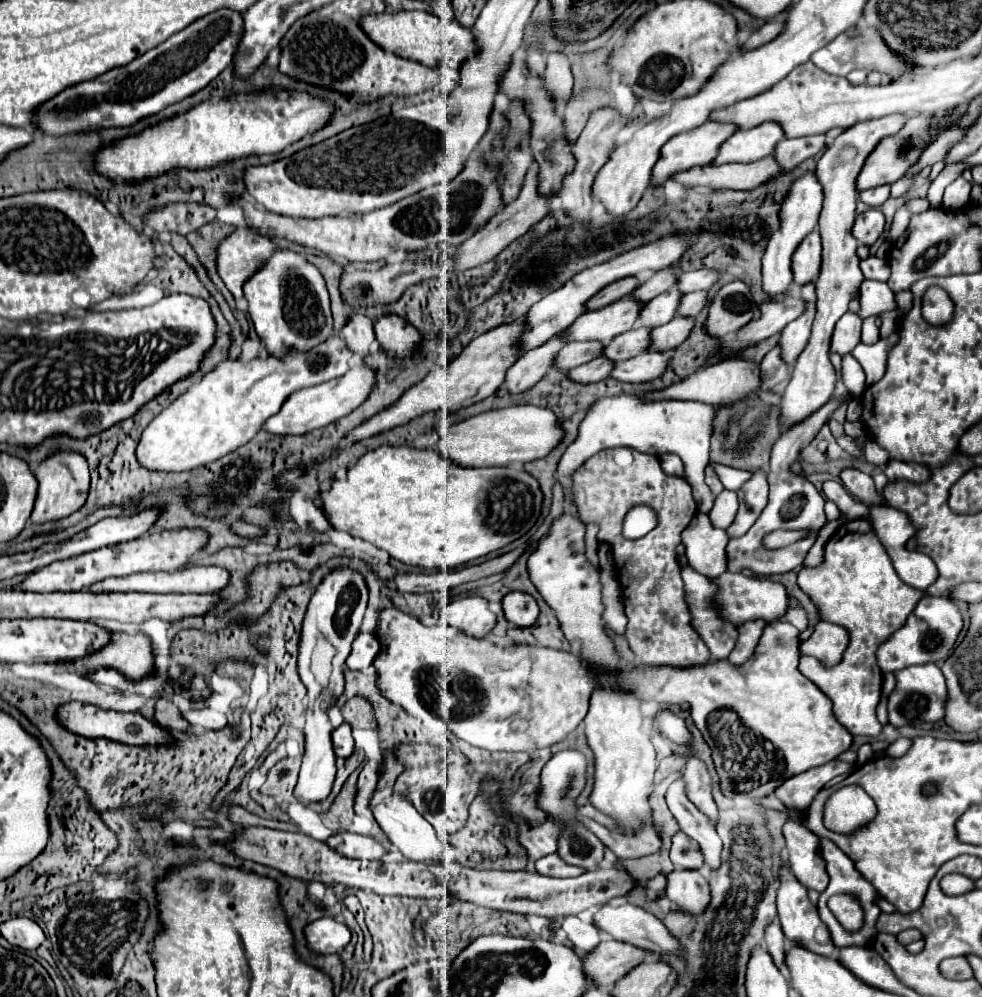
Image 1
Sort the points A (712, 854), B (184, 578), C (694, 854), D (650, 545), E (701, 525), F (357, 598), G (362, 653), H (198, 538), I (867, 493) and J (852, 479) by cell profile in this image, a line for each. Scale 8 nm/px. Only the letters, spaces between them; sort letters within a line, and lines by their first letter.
A
B
C
D
E
F
G
H
I J

